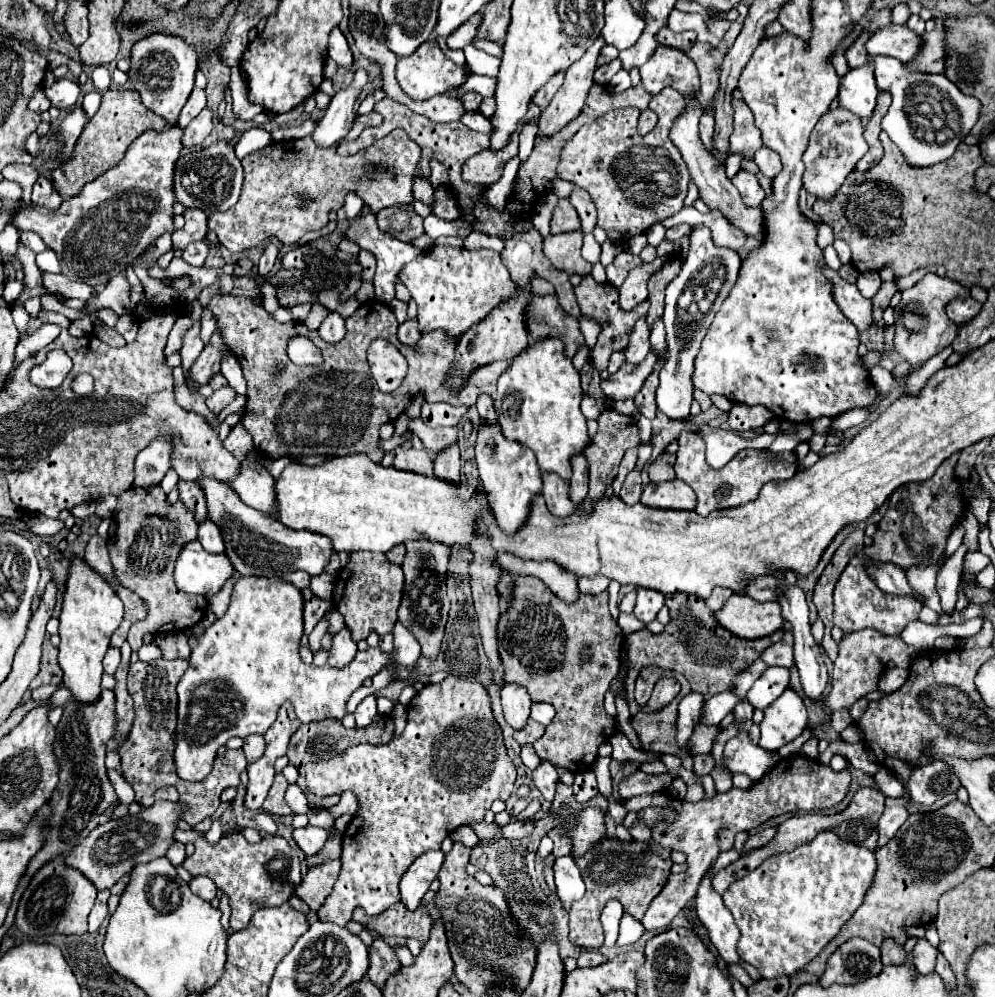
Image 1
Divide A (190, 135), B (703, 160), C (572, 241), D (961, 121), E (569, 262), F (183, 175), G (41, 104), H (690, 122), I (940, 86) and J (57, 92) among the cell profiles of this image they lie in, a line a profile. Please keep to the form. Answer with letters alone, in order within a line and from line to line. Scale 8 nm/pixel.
A
B H
C E
D I
F
G
J

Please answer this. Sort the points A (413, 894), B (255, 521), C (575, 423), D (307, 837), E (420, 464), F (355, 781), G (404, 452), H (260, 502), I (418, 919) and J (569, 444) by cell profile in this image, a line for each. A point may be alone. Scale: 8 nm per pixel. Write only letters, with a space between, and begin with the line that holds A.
A
B
C J
D
E G
F
H
I

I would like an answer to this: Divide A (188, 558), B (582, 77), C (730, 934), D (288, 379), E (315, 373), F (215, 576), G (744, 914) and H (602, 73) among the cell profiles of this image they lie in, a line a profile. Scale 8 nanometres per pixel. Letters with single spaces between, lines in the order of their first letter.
A F
B
C
D E
G
H

